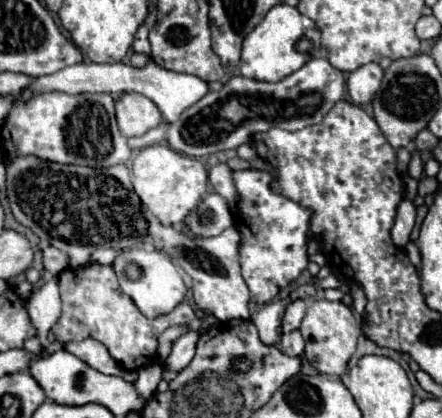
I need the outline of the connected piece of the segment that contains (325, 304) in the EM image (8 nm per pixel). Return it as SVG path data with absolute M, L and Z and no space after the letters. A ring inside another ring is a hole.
M318 299L310 303L300 325L300 333L306 341L306 351L304 351L306 361L324 375L340 377L346 371L348 359L356 351L356 341L362 331L360 331L360 319L342 301Z

